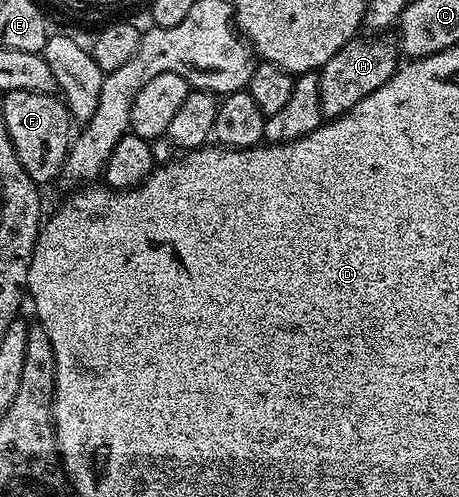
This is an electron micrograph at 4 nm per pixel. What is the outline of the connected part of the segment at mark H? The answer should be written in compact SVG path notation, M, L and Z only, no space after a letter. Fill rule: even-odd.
M355 36L317 71L320 80L320 108L323 119L338 118L347 114L364 96L372 96L376 88L383 86L391 76L398 71L400 65L400 51L393 41L386 36L374 36L369 42L363 36Z

